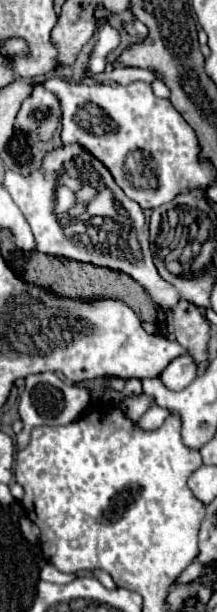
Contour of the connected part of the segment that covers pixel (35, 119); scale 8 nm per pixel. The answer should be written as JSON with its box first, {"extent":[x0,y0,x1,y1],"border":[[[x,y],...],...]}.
{"extent":[16,85,62,141],"border":[[[36,85],[32,93],[24,99],[16,123],[18,129],[28,133],[32,141],[46,141],[58,127],[60,115],[62,111],[58,97],[46,91],[42,85]]]}

